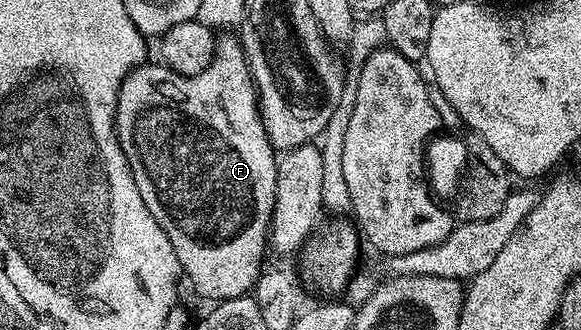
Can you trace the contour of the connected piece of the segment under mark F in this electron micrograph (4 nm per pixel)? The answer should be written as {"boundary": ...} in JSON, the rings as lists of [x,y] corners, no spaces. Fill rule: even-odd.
{"boundary":[[[224,32],[217,37],[216,51],[214,56],[210,60],[210,64],[202,72],[198,72],[194,76],[187,78],[182,76],[178,72],[174,72],[169,66],[163,64],[157,64],[157,66],[151,66],[151,64],[145,64],[143,66],[137,66],[136,69],[130,71],[126,76],[126,80],[120,86],[120,91],[116,97],[116,117],[114,119],[114,129],[116,131],[116,139],[126,160],[128,161],[128,167],[130,172],[134,176],[134,184],[138,188],[138,196],[142,196],[142,204],[146,204],[146,208],[150,208],[150,216],[154,216],[154,220],[162,228],[162,232],[166,232],[166,236],[170,240],[170,244],[174,248],[174,252],[178,256],[180,261],[180,268],[185,279],[189,278],[192,281],[192,286],[201,294],[204,298],[209,298],[209,303],[215,304],[217,302],[225,302],[231,298],[245,297],[255,287],[256,282],[260,279],[262,273],[262,267],[264,262],[264,250],[266,254],[266,247],[268,246],[268,225],[272,219],[272,205],[274,204],[274,196],[276,195],[276,164],[278,161],[277,155],[274,153],[273,146],[270,140],[267,138],[267,132],[264,130],[264,121],[260,115],[260,99],[256,96],[256,83],[252,80],[252,73],[248,71],[248,61],[244,55],[244,45],[240,43],[239,37],[232,32]]]}

